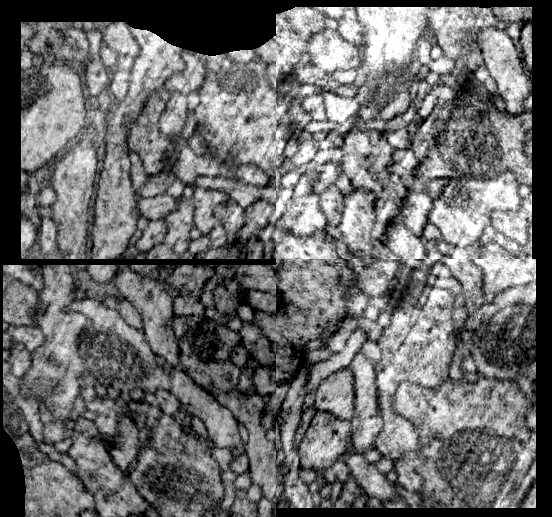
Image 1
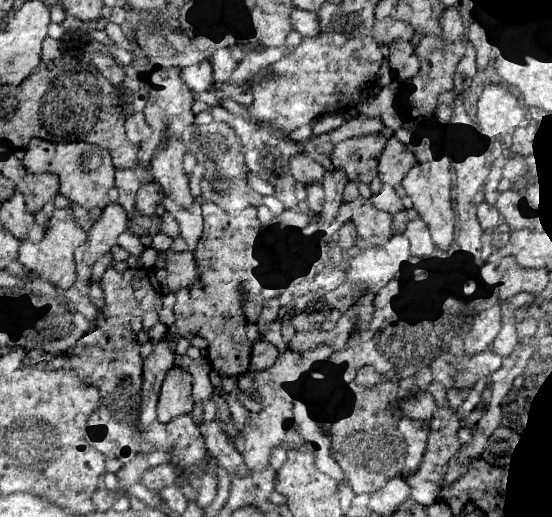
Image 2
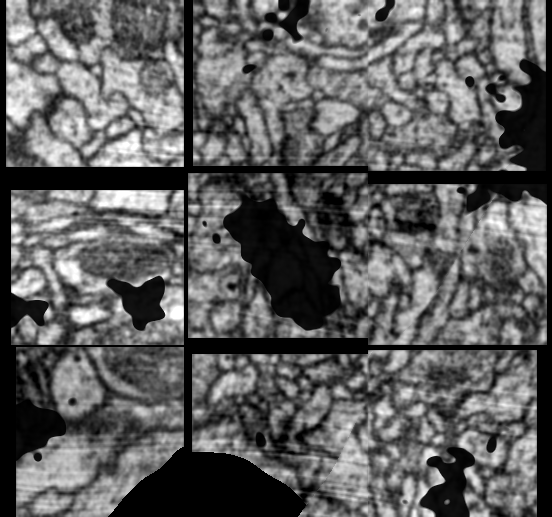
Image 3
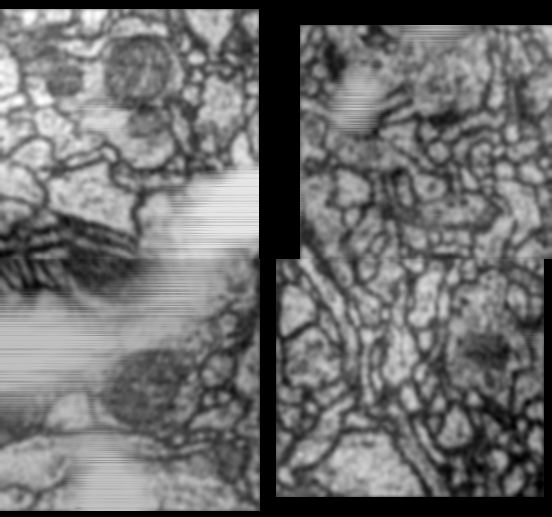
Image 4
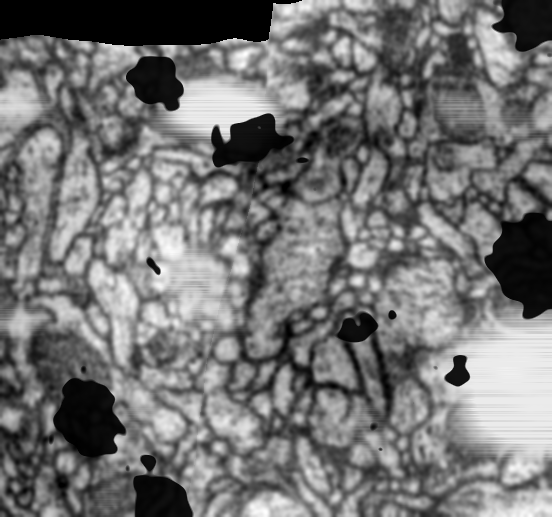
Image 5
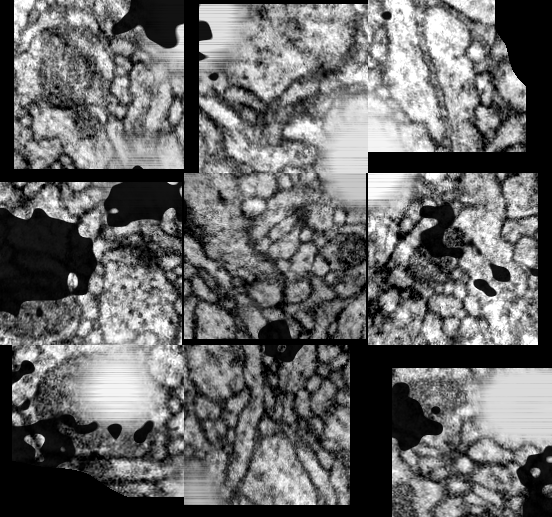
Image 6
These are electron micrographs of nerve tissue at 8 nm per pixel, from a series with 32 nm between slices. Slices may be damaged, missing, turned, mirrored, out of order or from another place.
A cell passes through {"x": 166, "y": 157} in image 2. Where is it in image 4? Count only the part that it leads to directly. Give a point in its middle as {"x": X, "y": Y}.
{"x": 241, "y": 160}

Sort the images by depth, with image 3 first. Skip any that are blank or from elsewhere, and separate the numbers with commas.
3, 4, 6, 1, 5, 2

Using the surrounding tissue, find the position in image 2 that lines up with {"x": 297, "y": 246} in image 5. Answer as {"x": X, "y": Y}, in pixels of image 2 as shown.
{"x": 237, "y": 256}

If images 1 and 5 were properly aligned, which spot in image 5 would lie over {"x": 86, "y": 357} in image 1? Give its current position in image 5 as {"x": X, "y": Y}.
{"x": 47, "y": 372}

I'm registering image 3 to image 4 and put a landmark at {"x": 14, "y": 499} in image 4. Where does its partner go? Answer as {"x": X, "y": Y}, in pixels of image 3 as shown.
{"x": 50, "y": 502}

